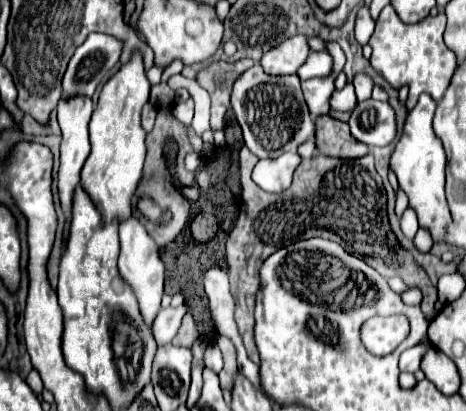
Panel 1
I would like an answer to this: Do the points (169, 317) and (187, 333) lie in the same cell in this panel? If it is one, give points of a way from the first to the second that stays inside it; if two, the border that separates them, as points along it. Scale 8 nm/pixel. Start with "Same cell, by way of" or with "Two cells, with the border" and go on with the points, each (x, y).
Two cells, with the border (173, 343), (173, 339), (176, 337), (176, 334), (178, 334), (181, 326), (181, 321), (183, 320), (183, 317), (187, 314), (187, 311)

